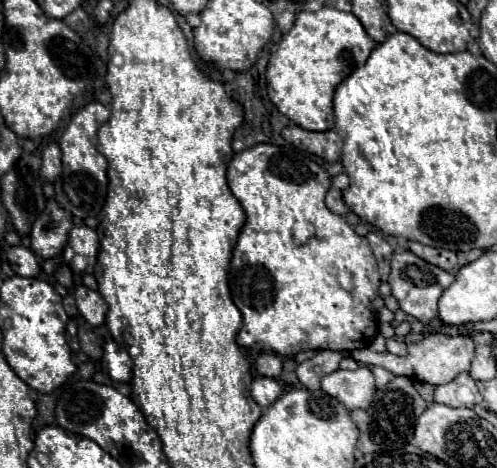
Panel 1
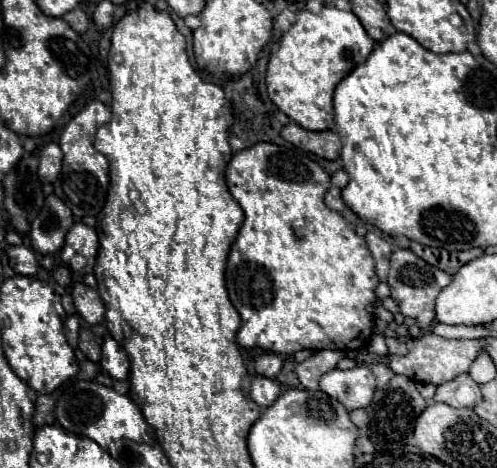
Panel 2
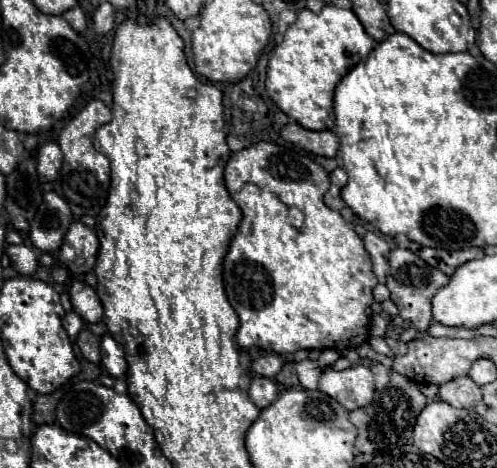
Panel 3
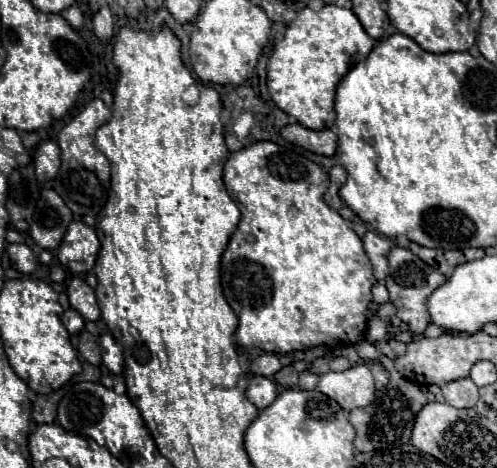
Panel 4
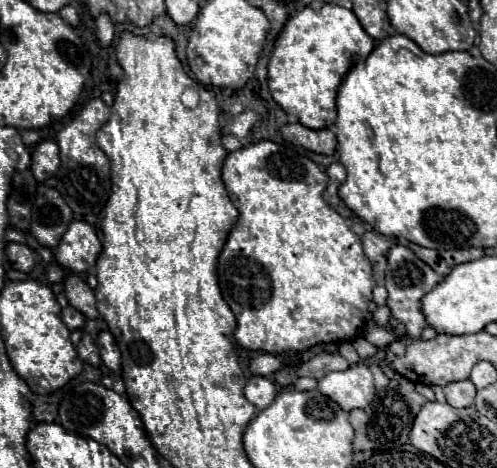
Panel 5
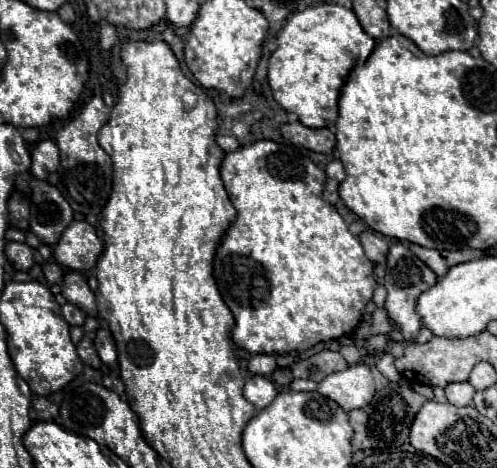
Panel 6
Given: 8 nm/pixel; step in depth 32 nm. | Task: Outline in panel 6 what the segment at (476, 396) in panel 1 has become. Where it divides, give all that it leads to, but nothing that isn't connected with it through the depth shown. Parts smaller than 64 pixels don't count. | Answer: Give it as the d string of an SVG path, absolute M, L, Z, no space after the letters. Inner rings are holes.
M470 382L450 384L446 388L446 398L454 406L470 406L472 404L472 398L474 398L474 388L470 386Z

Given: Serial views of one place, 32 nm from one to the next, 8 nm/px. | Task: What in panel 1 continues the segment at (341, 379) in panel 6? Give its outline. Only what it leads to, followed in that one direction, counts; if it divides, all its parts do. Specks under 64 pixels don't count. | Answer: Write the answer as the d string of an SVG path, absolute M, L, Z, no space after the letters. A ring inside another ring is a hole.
M368 366L356 370L334 370L322 378L322 390L340 400L348 410L368 408L372 404L376 382Z

